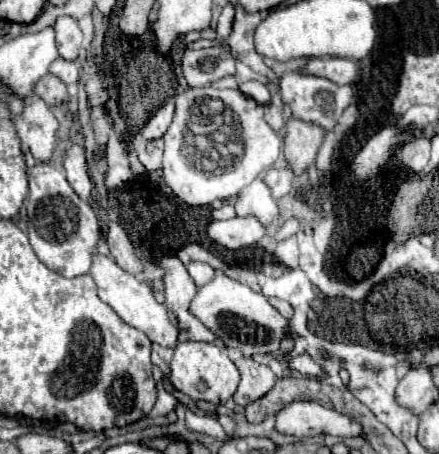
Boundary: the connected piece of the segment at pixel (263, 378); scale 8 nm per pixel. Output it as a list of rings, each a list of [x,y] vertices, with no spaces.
[[[238,358],[236,366],[240,370],[240,384],[234,394],[238,406],[248,406],[252,400],[268,394],[276,382],[274,372],[256,358]]]

